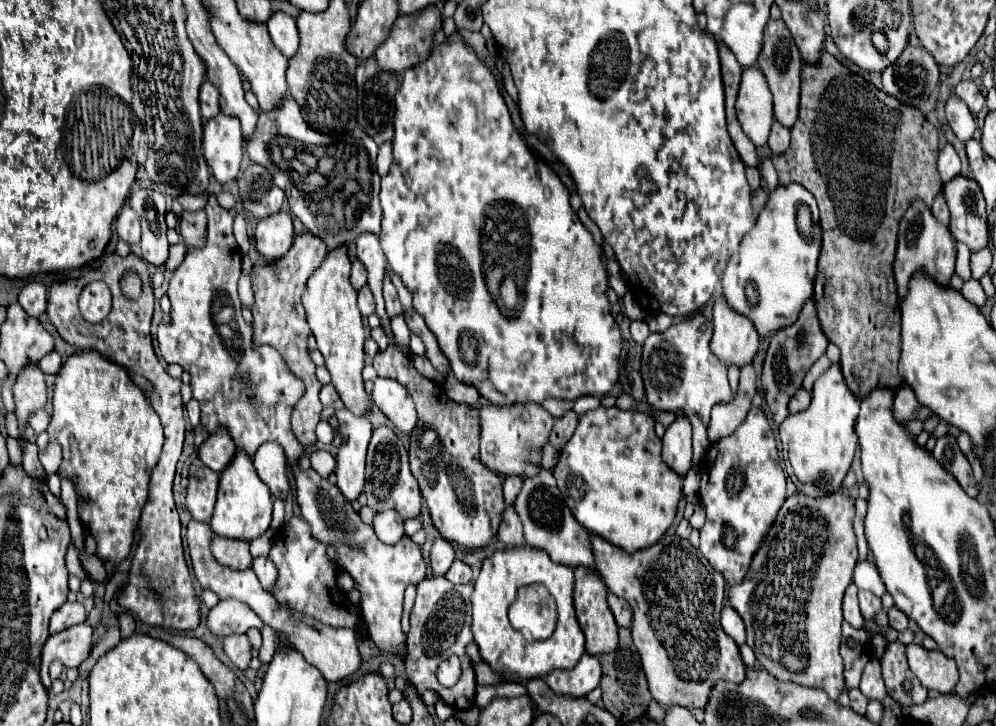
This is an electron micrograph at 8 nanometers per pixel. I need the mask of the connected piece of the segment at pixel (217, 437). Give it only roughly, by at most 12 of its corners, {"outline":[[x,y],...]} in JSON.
{"outline":[[218,430],[200,446],[198,458],[222,472],[236,454],[226,430]]}

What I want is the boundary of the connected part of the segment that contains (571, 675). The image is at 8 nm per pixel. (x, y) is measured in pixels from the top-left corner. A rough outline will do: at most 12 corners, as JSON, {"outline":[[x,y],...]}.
{"outline":[[584,654],[570,672],[552,672],[546,684],[558,696],[580,698],[600,684],[596,656]]}

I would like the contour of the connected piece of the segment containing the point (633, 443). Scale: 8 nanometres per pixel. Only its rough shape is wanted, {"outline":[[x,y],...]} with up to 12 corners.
{"outline":[[580,416],[552,470],[578,524],[628,554],[672,526],[682,480],[654,418]]}

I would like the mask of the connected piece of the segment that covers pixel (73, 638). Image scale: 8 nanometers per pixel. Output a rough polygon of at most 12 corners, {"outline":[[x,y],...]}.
{"outline":[[82,622],[50,636],[42,650],[42,684],[60,660],[78,668],[92,650],[94,628]]}

